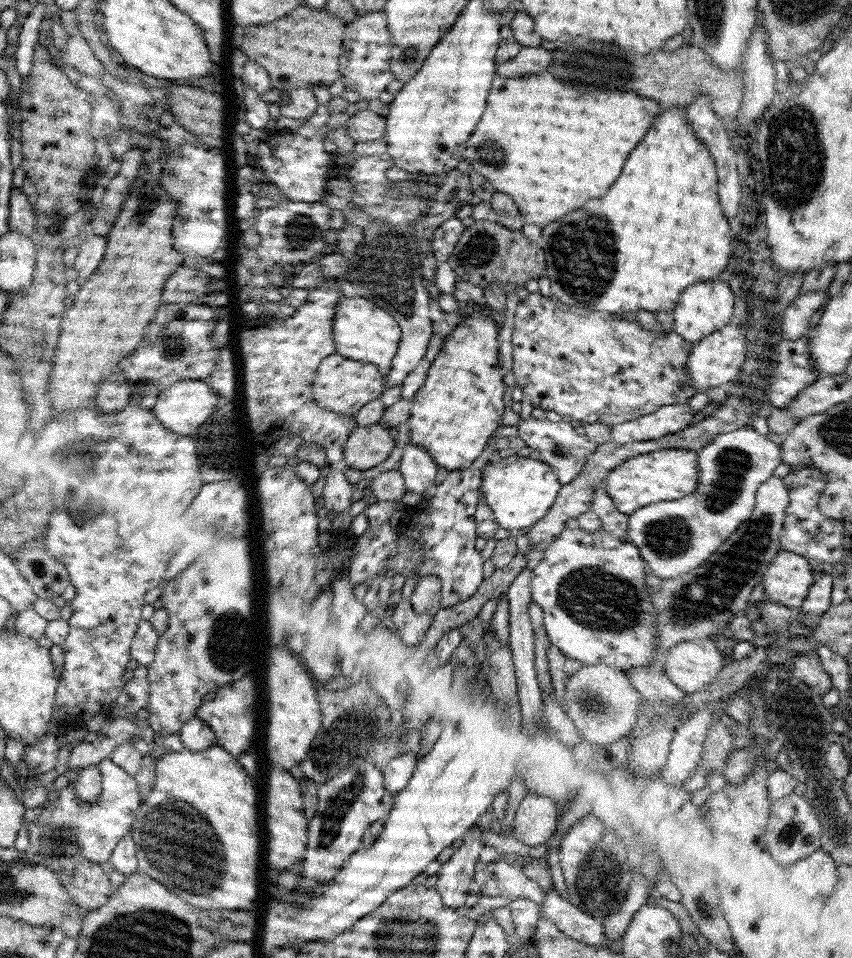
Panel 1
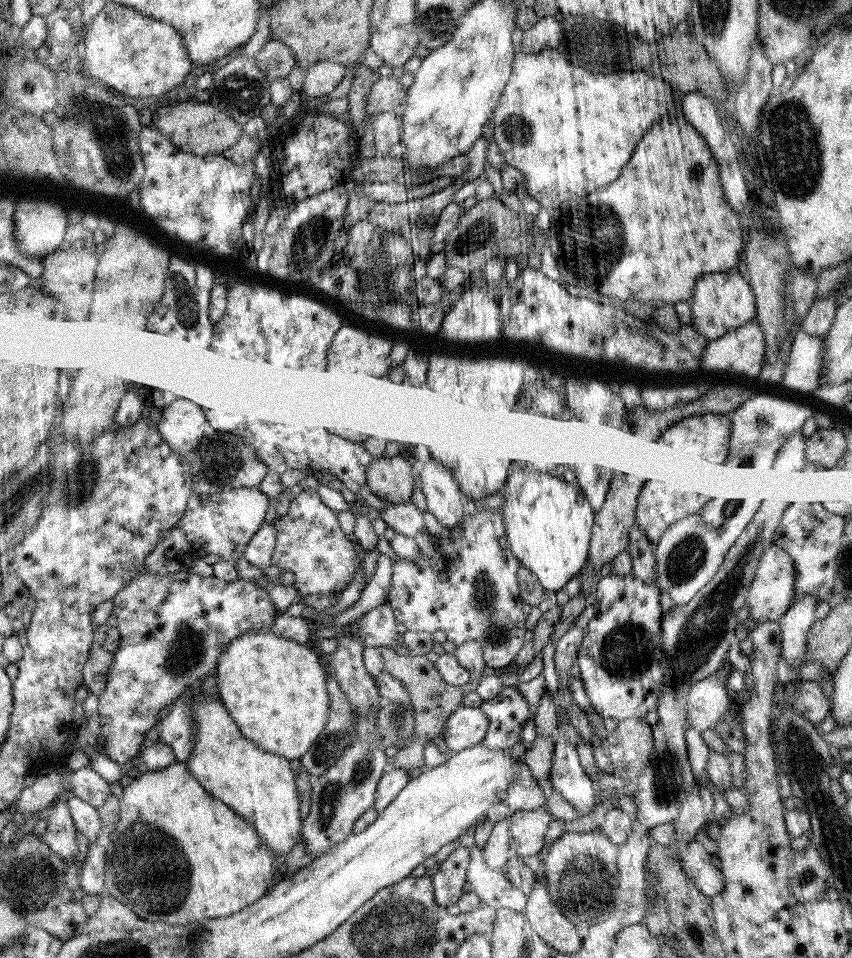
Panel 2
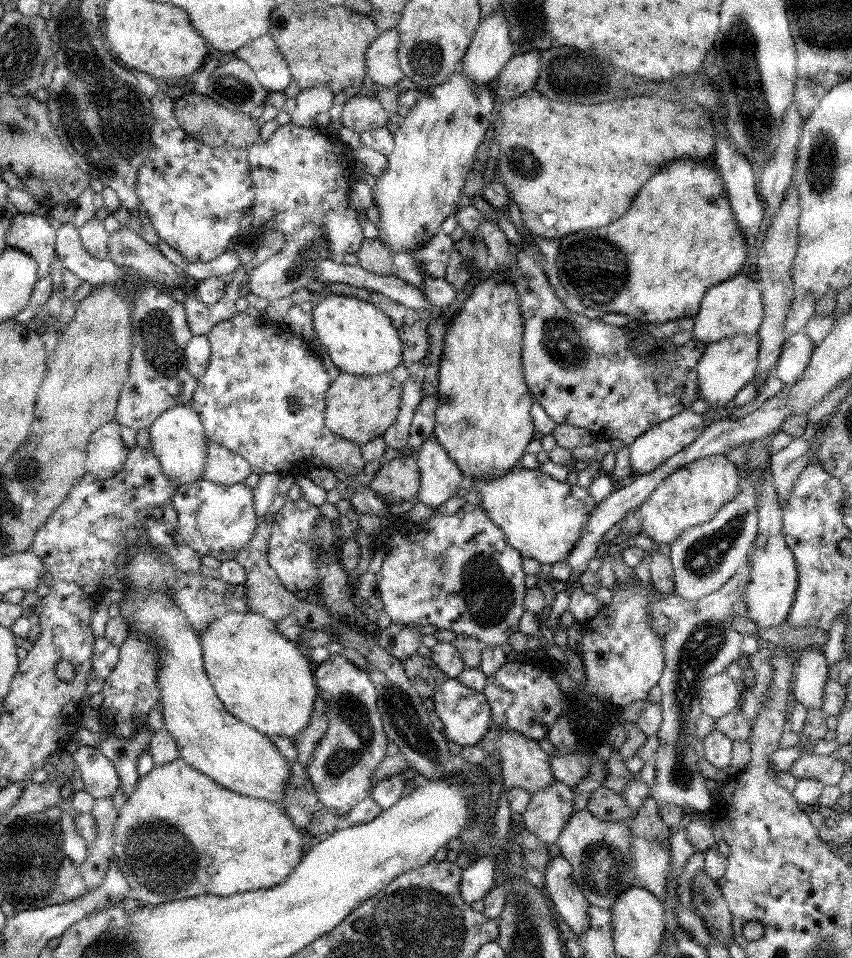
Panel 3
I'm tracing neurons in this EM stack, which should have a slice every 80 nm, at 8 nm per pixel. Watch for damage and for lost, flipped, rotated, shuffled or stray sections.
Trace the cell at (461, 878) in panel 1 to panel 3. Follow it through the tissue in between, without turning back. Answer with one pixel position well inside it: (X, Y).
(478, 879)

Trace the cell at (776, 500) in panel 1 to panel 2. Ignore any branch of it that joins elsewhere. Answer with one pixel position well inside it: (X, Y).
(695, 639)

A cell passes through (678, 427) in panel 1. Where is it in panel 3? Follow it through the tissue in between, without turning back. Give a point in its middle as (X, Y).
(649, 453)

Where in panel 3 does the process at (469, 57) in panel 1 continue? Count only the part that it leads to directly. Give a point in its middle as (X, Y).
(435, 147)

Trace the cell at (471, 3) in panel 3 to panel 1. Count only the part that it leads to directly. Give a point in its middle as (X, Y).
(428, 5)

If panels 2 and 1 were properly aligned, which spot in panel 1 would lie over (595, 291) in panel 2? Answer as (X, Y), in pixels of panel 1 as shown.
(589, 309)

